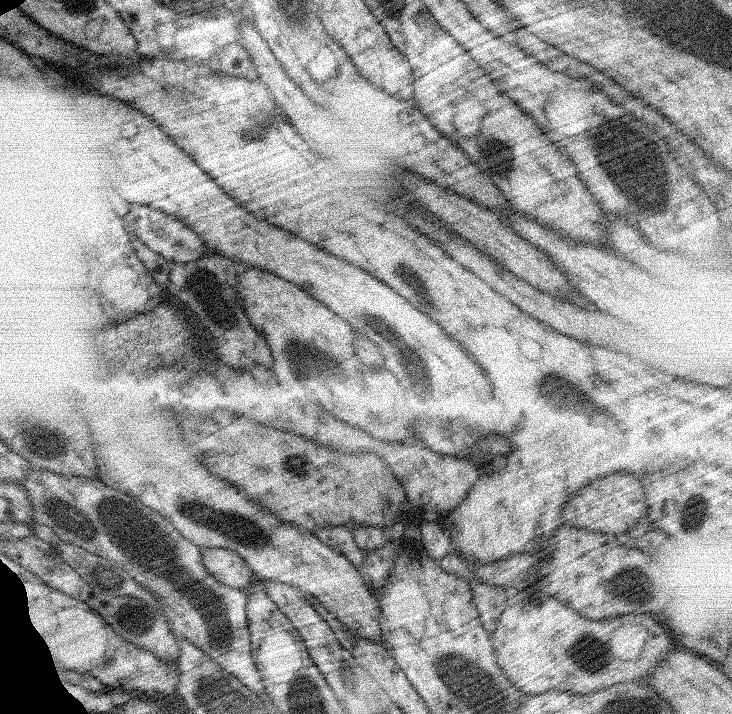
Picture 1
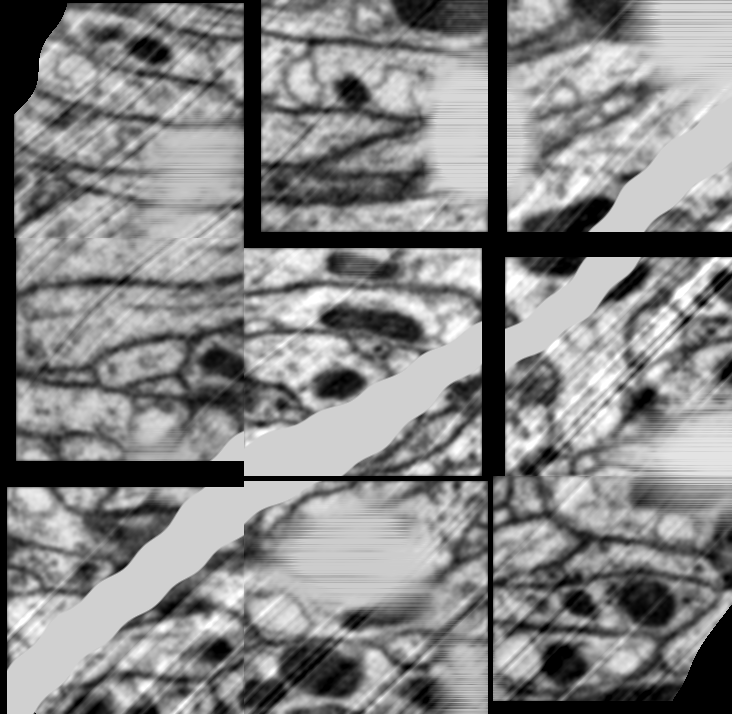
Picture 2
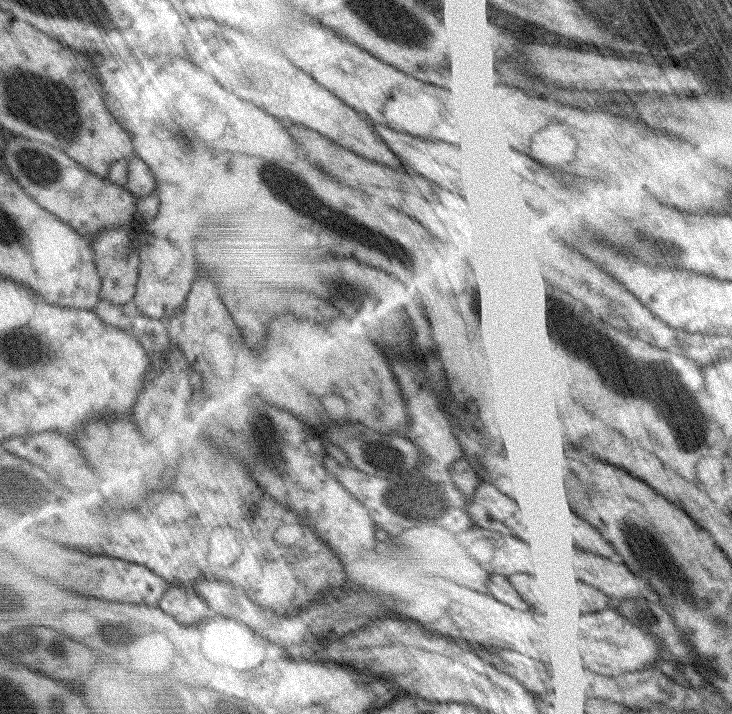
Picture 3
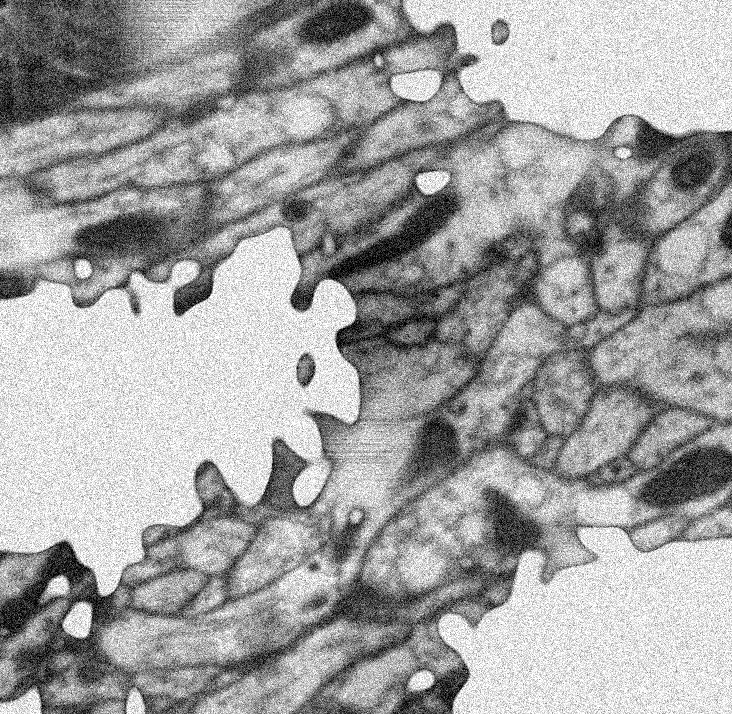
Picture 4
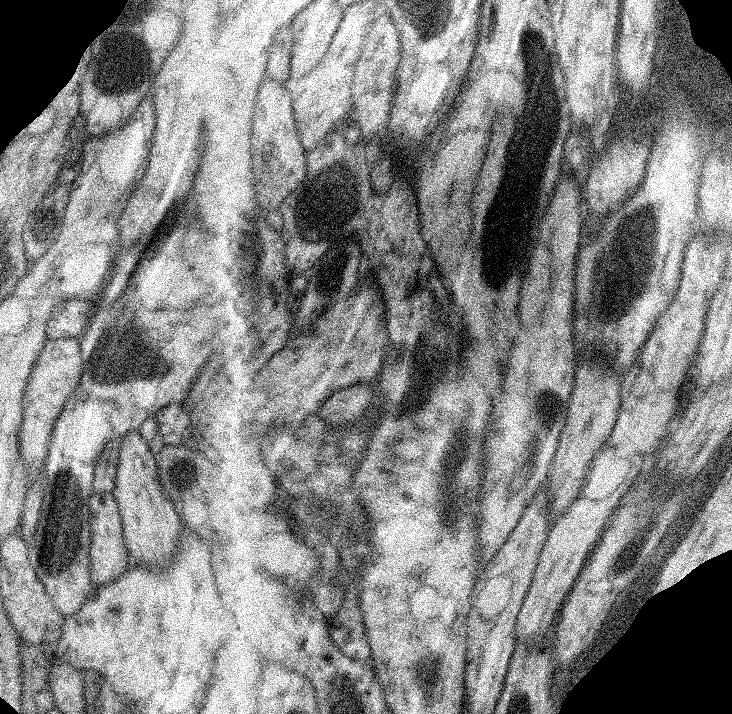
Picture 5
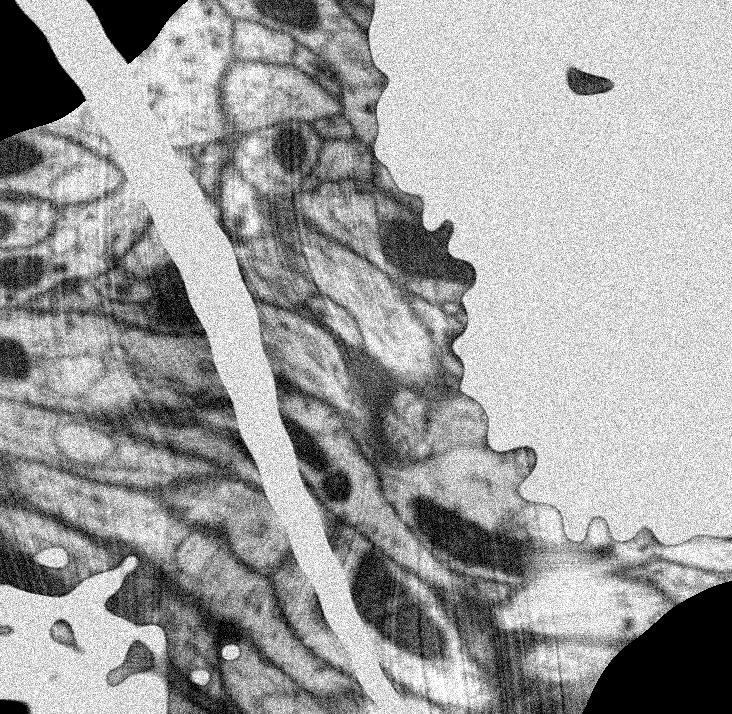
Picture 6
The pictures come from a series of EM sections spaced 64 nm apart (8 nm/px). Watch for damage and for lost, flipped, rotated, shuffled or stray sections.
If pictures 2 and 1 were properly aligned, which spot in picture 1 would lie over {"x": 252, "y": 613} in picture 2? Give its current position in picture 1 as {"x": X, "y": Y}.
{"x": 107, "y": 450}

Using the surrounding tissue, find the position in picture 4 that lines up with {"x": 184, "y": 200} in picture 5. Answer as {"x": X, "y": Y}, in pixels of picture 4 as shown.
{"x": 350, "y": 616}

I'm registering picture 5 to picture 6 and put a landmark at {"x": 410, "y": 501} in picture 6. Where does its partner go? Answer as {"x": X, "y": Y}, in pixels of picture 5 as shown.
{"x": 495, "y": 286}

